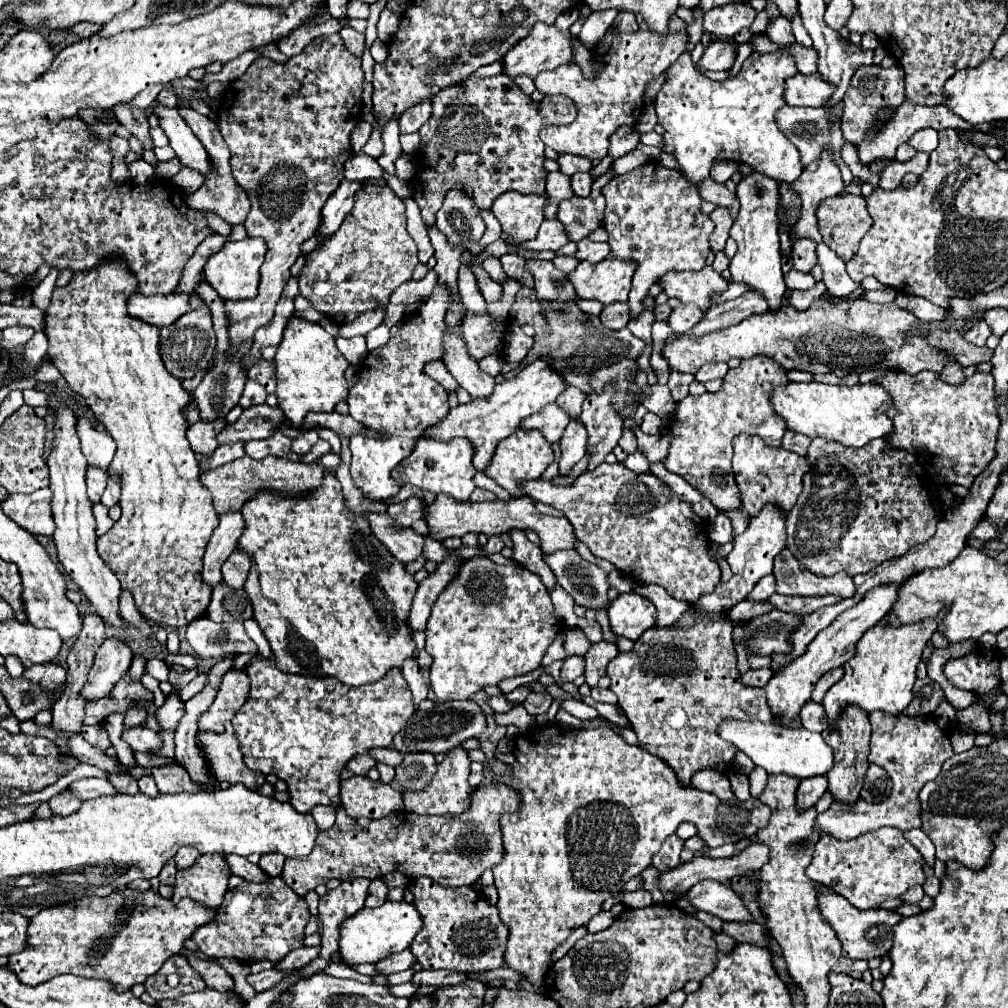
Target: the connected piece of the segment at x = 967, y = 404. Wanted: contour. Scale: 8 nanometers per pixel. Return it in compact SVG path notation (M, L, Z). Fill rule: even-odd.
M891 371L873 383L881 385L891 397L891 403L879 407L879 413L885 413L893 421L893 431L885 437L887 445L923 455L925 463L937 471L935 481L969 487L995 457L999 415L993 397L993 377L989 373L975 373L961 387L943 383L931 371L917 375Z

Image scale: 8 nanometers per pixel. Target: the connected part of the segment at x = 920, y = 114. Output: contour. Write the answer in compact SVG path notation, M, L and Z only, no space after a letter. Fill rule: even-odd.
M905 101L893 115L893 119L879 131L879 135L871 141L865 141L857 147L857 153L859 153L859 161L861 165L869 167L875 159L895 159L895 151L899 145L907 143L911 139L911 135L919 129L925 129L925 127L931 127L931 129L945 129L945 127L951 127L951 129L957 129L957 131L985 131L985 133L993 133L993 129L997 127L995 123L989 123L989 125L983 125L983 127L971 127L969 123L963 123L963 119L959 119L959 115L951 115L951 111L947 111L947 107L939 105L939 107L925 107L925 105L915 105L911 101Z

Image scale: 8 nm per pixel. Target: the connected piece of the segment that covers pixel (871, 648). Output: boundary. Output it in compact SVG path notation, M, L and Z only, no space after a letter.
M947 609L939 611L939 615L935 619L923 619L919 623L899 625L899 627L893 627L889 623L889 615L885 615L879 625L871 627L859 641L855 657L851 657L843 665L843 669L845 669L843 679L837 681L825 695L823 707L827 713L829 725L835 725L841 711L851 703L857 703L867 713L877 711L877 709L881 709L885 713L895 713L895 715L901 713L913 699L911 689L917 679L915 669L917 669L917 663L921 661L923 647L927 645L927 641L939 627L939 619L945 613L947 613Z

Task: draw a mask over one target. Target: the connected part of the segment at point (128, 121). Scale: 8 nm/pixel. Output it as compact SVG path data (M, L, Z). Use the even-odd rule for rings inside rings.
M119 103L113 107L113 113L117 121L143 143L145 149L153 149L151 137L149 137L149 123L147 123L147 115L143 109L133 107L129 103Z

